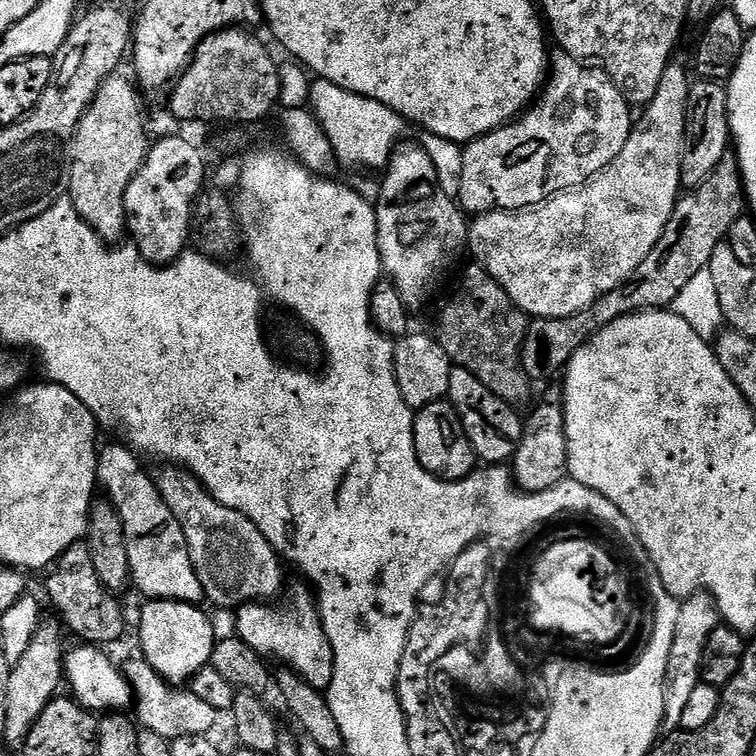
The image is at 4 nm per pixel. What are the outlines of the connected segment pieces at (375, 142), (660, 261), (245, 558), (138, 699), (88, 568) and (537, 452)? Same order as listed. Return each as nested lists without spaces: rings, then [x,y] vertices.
[[[316,78],[311,81],[310,108],[326,138],[330,138],[330,146],[341,165],[387,169],[396,145],[405,139],[406,121],[403,116],[382,106],[382,102],[374,98],[342,90],[342,86],[334,86],[334,82],[329,80]]]
[[[729,154],[718,162],[718,166],[697,188],[681,195],[674,214],[654,250],[646,254],[642,266],[638,266],[636,275],[626,284],[613,292],[598,298],[586,310],[573,316],[562,318],[533,319],[526,330],[524,349],[520,351],[520,361],[526,374],[539,382],[543,376],[559,377],[568,367],[570,358],[592,336],[610,326],[623,316],[632,316],[636,312],[655,312],[671,309],[674,298],[698,274],[698,270],[708,267],[710,258],[718,246],[725,243],[730,226],[739,216],[745,215],[746,197],[744,179],[740,177],[740,164],[735,155]]]
[[[179,466],[161,468],[164,469],[160,476],[155,477],[156,488],[166,506],[170,506],[170,514],[178,518],[182,534],[186,534],[190,562],[198,574],[198,582],[202,582],[204,600],[216,608],[231,610],[239,610],[245,604],[275,601],[272,599],[284,588],[285,565],[262,530],[238,510],[222,506],[191,472]]]
[[[142,658],[132,660],[122,668],[125,678],[132,685],[134,697],[135,719],[139,727],[145,732],[162,734],[169,742],[180,736],[208,736],[211,728],[218,720],[214,706],[202,702],[191,690],[180,686],[170,686],[162,677]]]
[[[81,542],[70,546],[61,554],[54,567],[47,573],[48,596],[56,607],[58,615],[64,619],[63,627],[81,636],[81,641],[92,646],[112,644],[126,629],[126,617],[121,601],[98,578],[94,571],[94,562],[90,562],[90,550],[87,543]]]
[[[559,387],[548,392],[552,404],[540,404],[524,420],[524,437],[510,461],[510,471],[516,487],[525,492],[545,492],[558,486],[568,476],[568,443],[564,433],[564,410],[560,403],[562,392]]]

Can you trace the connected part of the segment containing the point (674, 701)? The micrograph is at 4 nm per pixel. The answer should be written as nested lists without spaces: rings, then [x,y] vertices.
[[[698,592],[688,597],[680,606],[678,614],[678,630],[674,630],[674,646],[670,646],[670,662],[668,678],[664,690],[664,723],[665,733],[671,734],[680,728],[682,713],[690,703],[694,690],[702,682],[700,667],[706,650],[706,642],[716,628],[721,627],[722,617],[712,597],[706,592]]]

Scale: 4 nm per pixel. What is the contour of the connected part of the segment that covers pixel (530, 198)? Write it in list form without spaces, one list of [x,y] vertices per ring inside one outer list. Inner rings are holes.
[[[563,50],[553,51],[550,56],[550,75],[547,77],[546,83],[535,103],[523,115],[513,120],[512,123],[504,124],[498,130],[494,130],[485,136],[479,136],[476,140],[469,142],[464,148],[462,186],[460,187],[460,195],[458,197],[461,209],[473,217],[483,216],[485,212],[518,212],[535,208],[543,204],[545,200],[551,200],[552,197],[557,196],[560,192],[567,192],[570,188],[583,186],[590,177],[598,174],[610,162],[614,162],[614,158],[618,158],[618,154],[622,154],[622,146],[626,146],[626,142],[632,133],[634,115],[632,116],[631,111],[633,112],[633,109],[630,107],[627,98],[620,93],[618,86],[604,71],[597,70],[592,66],[586,66],[585,61],[571,56],[569,52]]]

